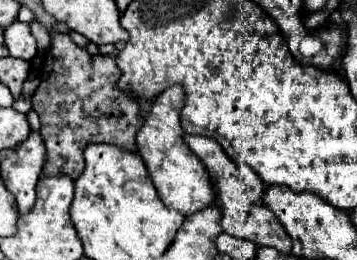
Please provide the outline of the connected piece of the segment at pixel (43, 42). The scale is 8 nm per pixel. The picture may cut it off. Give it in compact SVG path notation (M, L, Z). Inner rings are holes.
M30 22L30 30L32 30L32 36L36 38L38 50L46 50L50 46L50 34L48 30L40 24L40 22Z

